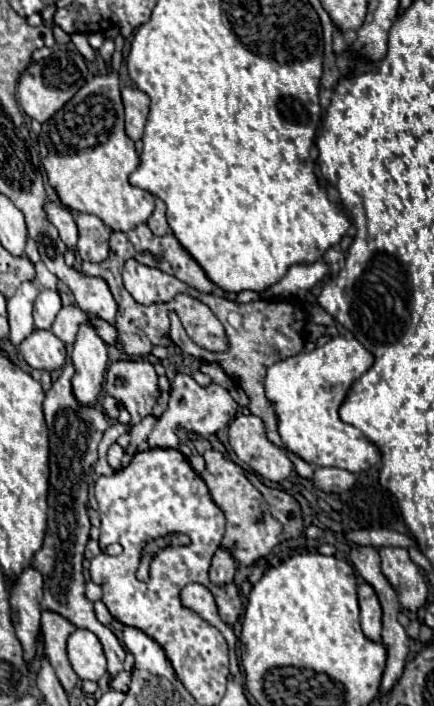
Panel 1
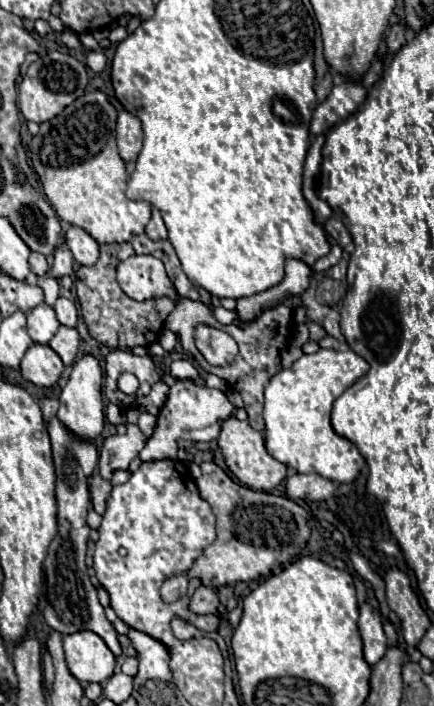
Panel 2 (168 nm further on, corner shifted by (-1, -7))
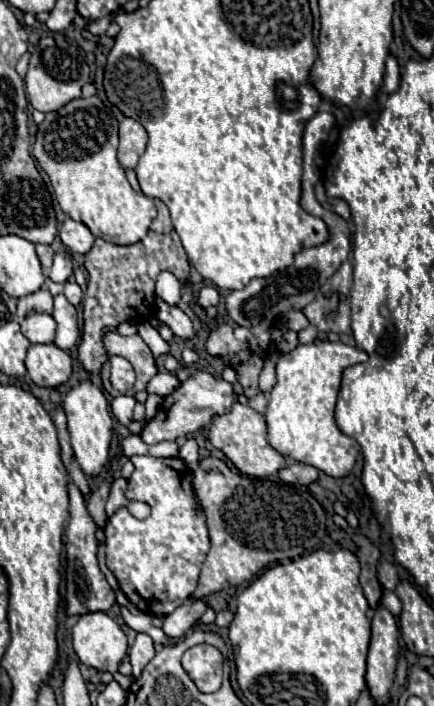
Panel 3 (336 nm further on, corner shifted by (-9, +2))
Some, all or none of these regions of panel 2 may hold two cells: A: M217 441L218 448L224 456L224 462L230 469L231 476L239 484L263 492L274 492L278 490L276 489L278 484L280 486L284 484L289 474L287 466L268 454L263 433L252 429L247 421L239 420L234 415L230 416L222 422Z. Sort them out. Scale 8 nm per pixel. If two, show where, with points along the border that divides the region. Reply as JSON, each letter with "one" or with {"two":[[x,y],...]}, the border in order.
{"A":"one"}

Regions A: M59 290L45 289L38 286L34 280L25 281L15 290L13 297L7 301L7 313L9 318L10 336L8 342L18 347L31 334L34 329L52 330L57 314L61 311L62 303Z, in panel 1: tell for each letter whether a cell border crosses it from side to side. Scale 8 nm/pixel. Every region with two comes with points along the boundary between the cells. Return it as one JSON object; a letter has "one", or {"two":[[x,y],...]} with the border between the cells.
{"A":{"two":[[41,289],[34,299],[31,311],[35,327]]}}

